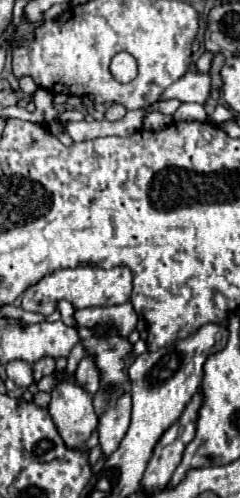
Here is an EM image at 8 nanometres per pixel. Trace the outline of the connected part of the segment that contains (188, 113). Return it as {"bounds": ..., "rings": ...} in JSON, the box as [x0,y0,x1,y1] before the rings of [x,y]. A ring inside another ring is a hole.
{"bounds":[173,103,207,121],"rings":[[[181,103],[173,115],[175,121],[207,121],[207,113],[199,103]]]}

